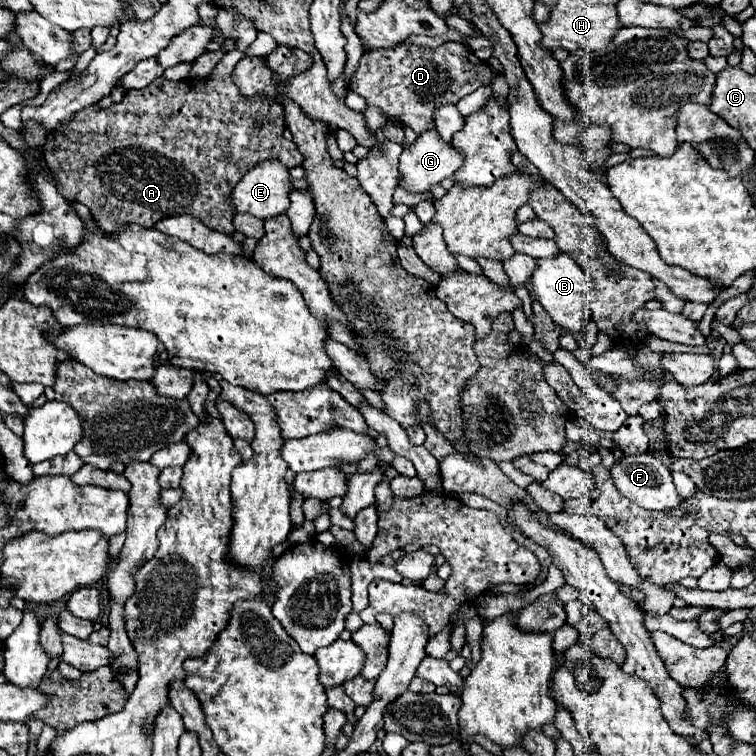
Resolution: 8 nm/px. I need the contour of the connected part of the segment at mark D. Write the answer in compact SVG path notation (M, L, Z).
M444 42L438 48L416 44L400 44L394 48L380 48L364 52L360 66L350 80L350 88L358 92L368 106L376 106L382 114L402 126L412 128L416 134L434 130L434 110L446 104L456 104L466 94L480 86L490 86L498 72L476 58L476 54L458 42Z

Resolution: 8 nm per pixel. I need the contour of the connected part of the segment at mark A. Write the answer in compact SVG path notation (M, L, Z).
M208 76L206 80L198 80L198 78L190 78L190 80L180 80L180 82L170 82L166 78L158 78L154 80L154 84L142 88L142 90L134 90L134 92L126 92L120 104L114 104L110 108L84 108L82 112L78 112L78 116L74 116L74 120L66 120L66 124L62 124L62 132L58 132L58 136L54 136L54 140L44 144L44 158L48 168L54 174L56 180L56 188L58 192L70 200L70 202L82 202L90 208L90 212L96 216L98 224L102 230L106 232L114 232L118 224L122 222L136 222L144 228L152 228L158 220L162 218L170 218L170 216L178 216L178 214L190 214L194 218L198 218L200 222L204 222L208 228L228 234L234 234L234 226L232 226L232 210L228 206L230 200L230 192L234 188L234 184L238 184L238 180L250 172L250 168L254 168L256 164L260 164L262 160L280 160L282 164L286 164L288 168L300 166L302 164L302 154L298 152L298 148L294 146L294 142L284 138L284 108L282 104L274 104L272 100L266 100L264 96L256 96L256 98L246 98L232 82L232 76L220 78L220 76Z

